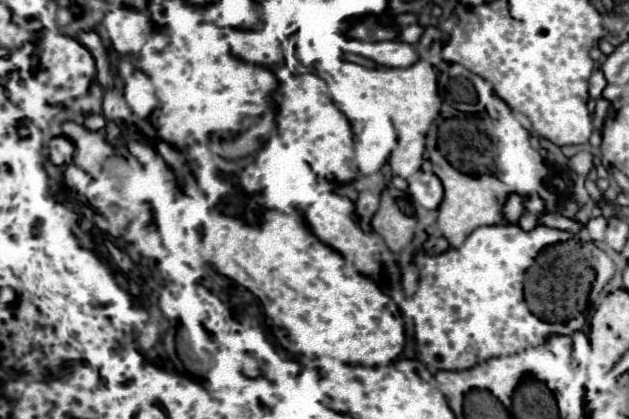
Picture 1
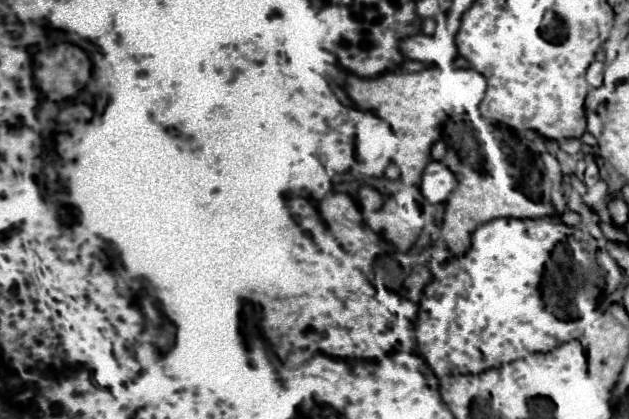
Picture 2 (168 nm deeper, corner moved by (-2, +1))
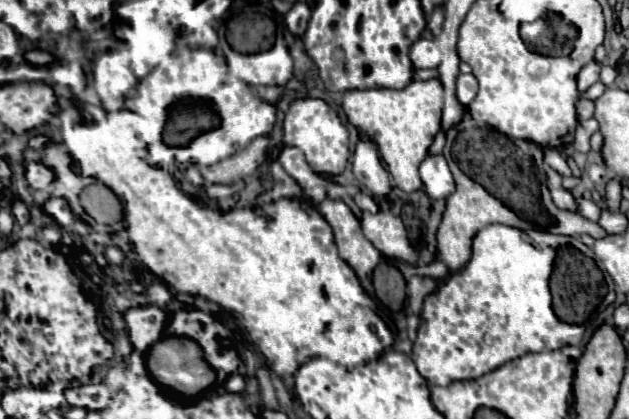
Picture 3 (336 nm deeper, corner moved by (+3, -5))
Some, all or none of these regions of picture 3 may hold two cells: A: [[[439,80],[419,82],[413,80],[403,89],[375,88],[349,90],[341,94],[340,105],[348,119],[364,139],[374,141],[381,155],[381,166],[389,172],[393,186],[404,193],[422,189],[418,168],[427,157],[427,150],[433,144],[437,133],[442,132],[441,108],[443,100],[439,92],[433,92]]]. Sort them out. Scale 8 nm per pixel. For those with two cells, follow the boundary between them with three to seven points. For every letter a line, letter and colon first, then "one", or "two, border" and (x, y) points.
A: one

